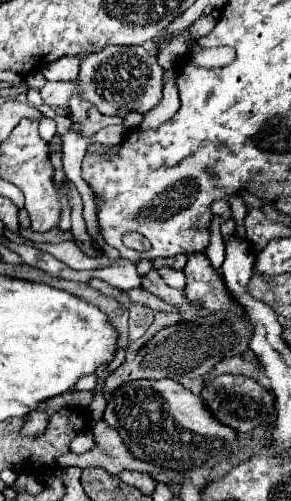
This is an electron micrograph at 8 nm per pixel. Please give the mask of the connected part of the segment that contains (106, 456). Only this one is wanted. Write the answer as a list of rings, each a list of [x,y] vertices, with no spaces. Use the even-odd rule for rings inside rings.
[[[103,419],[97,421],[95,425],[95,443],[97,447],[83,453],[83,455],[73,455],[67,453],[63,457],[59,457],[59,465],[69,467],[103,467],[107,469],[111,475],[117,475],[121,469],[135,469],[135,471],[145,471],[145,473],[164,473],[169,475],[172,472],[177,472],[171,469],[159,469],[151,463],[139,461],[135,457],[131,457],[131,453],[127,451],[127,447],[123,445],[119,433],[115,433],[115,429],[111,429]]]

